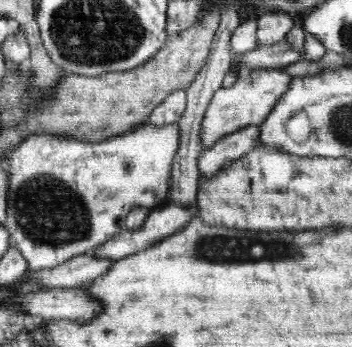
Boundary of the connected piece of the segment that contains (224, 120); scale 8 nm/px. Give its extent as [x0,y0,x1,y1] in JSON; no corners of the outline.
[201,68,293,150]

